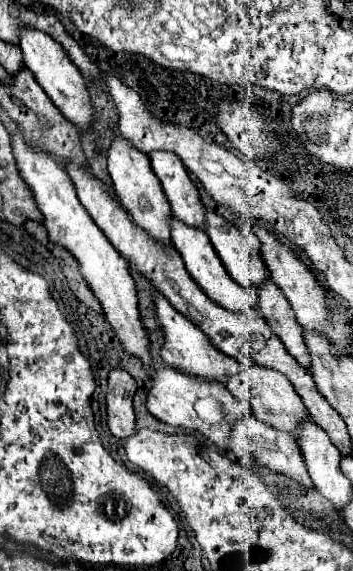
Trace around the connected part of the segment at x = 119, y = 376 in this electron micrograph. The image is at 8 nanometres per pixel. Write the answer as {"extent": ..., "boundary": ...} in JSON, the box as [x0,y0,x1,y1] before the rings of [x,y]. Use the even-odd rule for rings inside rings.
{"extent":[107,368,137,438],"boundary":[[[115,368],[109,372],[107,386],[107,426],[113,436],[127,438],[135,430],[135,414],[133,414],[133,394],[137,390],[135,380],[123,368]]]}

